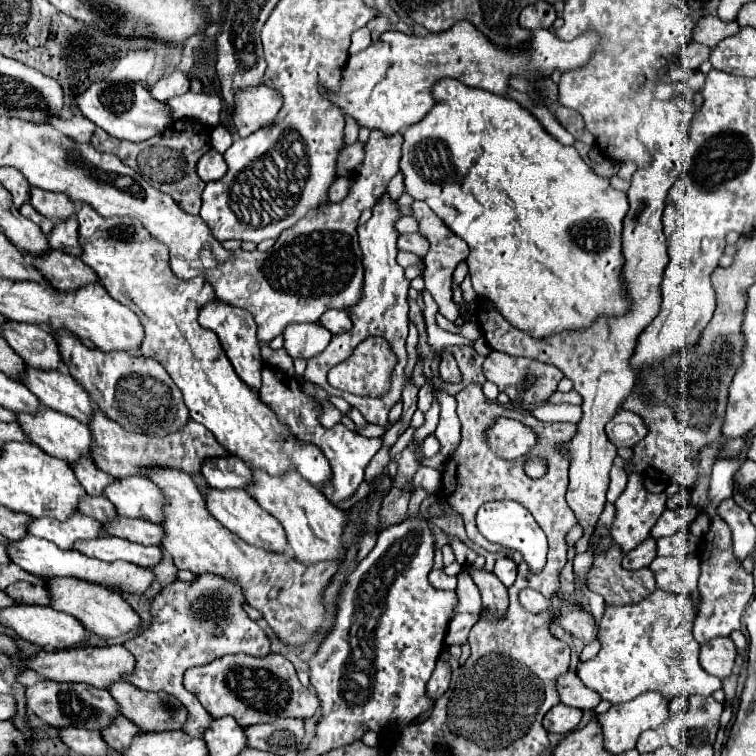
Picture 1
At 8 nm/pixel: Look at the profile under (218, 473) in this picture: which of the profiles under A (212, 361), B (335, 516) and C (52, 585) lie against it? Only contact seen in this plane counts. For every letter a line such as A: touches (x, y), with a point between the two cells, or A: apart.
A: touches (241, 459)
B: touches (250, 480)
C: apart

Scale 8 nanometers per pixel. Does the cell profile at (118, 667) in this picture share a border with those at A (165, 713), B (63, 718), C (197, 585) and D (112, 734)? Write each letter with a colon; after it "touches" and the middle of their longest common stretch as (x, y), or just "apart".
A: touches (114, 681)
B: touches (76, 682)
C: touches (133, 658)
D: apart

